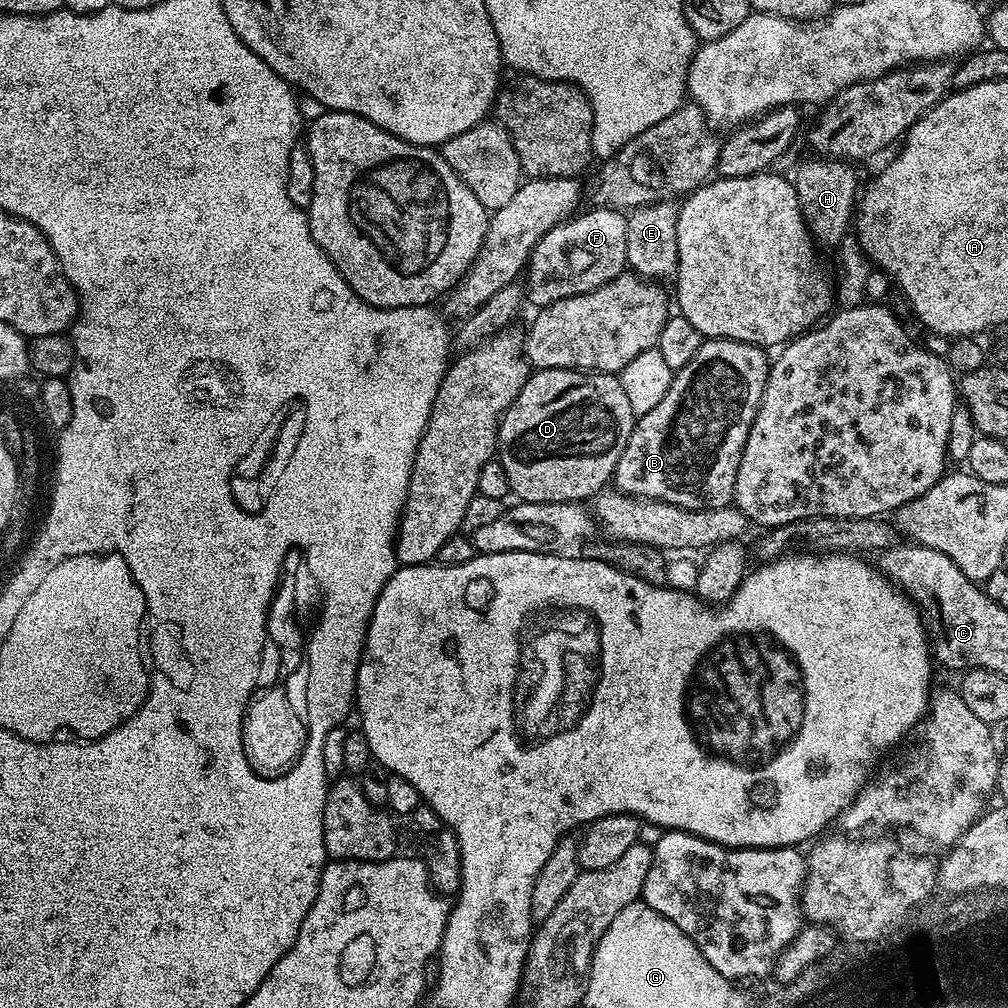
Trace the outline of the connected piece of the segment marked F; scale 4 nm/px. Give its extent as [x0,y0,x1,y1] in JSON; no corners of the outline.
[526,207,627,309]

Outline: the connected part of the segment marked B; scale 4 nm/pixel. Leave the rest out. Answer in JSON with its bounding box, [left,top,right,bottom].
[615,339,770,508]

